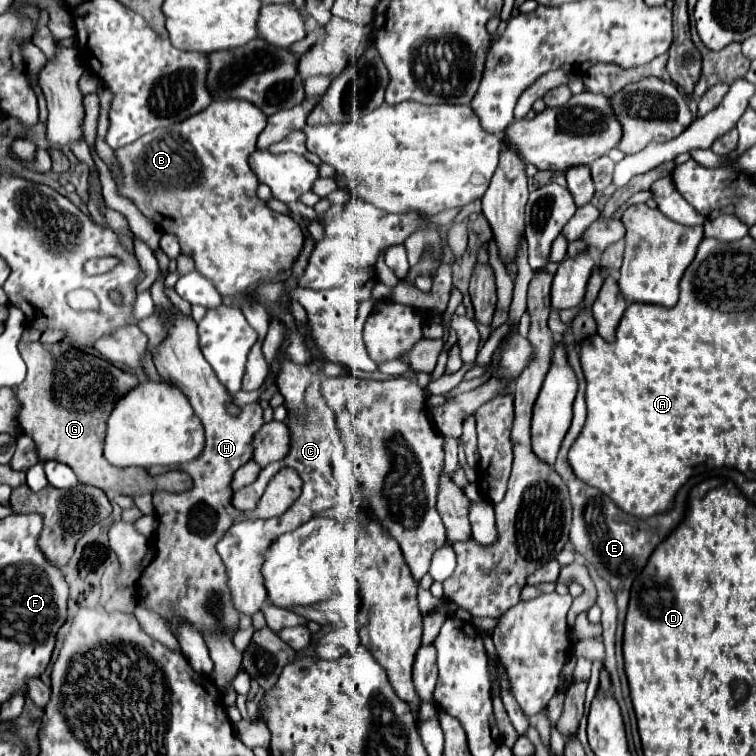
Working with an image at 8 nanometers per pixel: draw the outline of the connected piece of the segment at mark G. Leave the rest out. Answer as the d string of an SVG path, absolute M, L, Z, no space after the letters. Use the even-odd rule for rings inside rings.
M68 341L54 345L22 343L22 357L28 365L28 375L23 383L14 387L16 397L22 405L20 427L26 435L36 441L36 449L42 461L54 459L66 463L80 483L94 485L108 495L142 495L154 491L172 491L182 493L192 487L192 477L184 471L168 471L164 475L150 477L142 467L114 467L102 455L106 419L112 413L116 401L128 393L138 379L132 373L126 373L102 357L96 357L80 349L74 349ZM92 361L92 367L90 367ZM108 369L108 375L106 375Z

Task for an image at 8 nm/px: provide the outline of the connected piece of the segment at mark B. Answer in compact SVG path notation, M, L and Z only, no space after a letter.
M242 99L212 101L194 117L142 135L136 143L114 151L114 159L120 165L120 177L114 177L118 195L130 199L146 219L158 225L160 231L176 235L182 253L194 259L196 271L212 281L224 297L240 295L248 287L262 281L274 281L296 261L304 245L300 225L288 215L274 213L256 195L258 177L250 169L248 157L256 151L256 141L264 127L266 115L252 103Z

